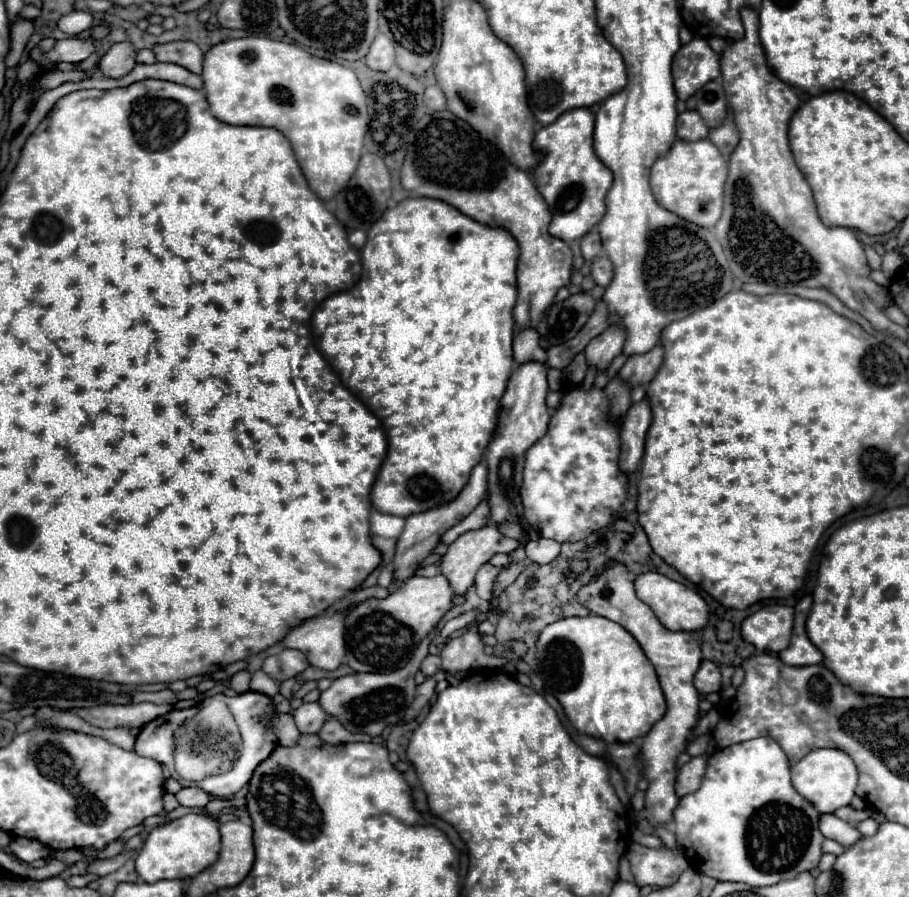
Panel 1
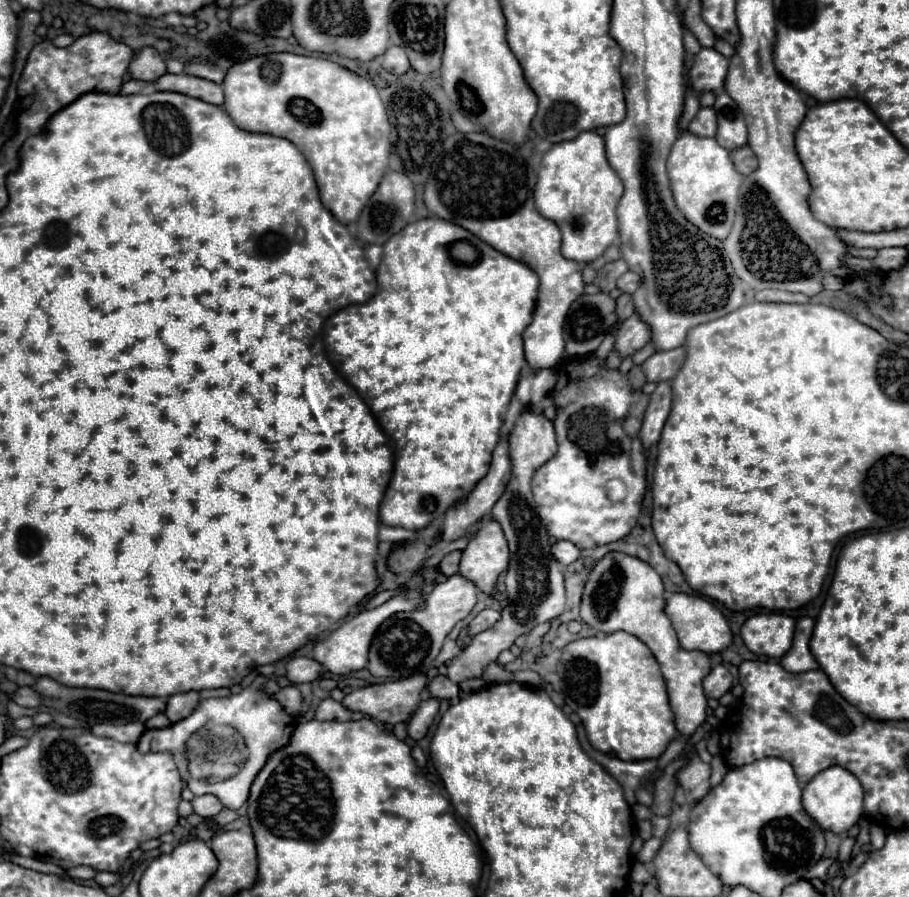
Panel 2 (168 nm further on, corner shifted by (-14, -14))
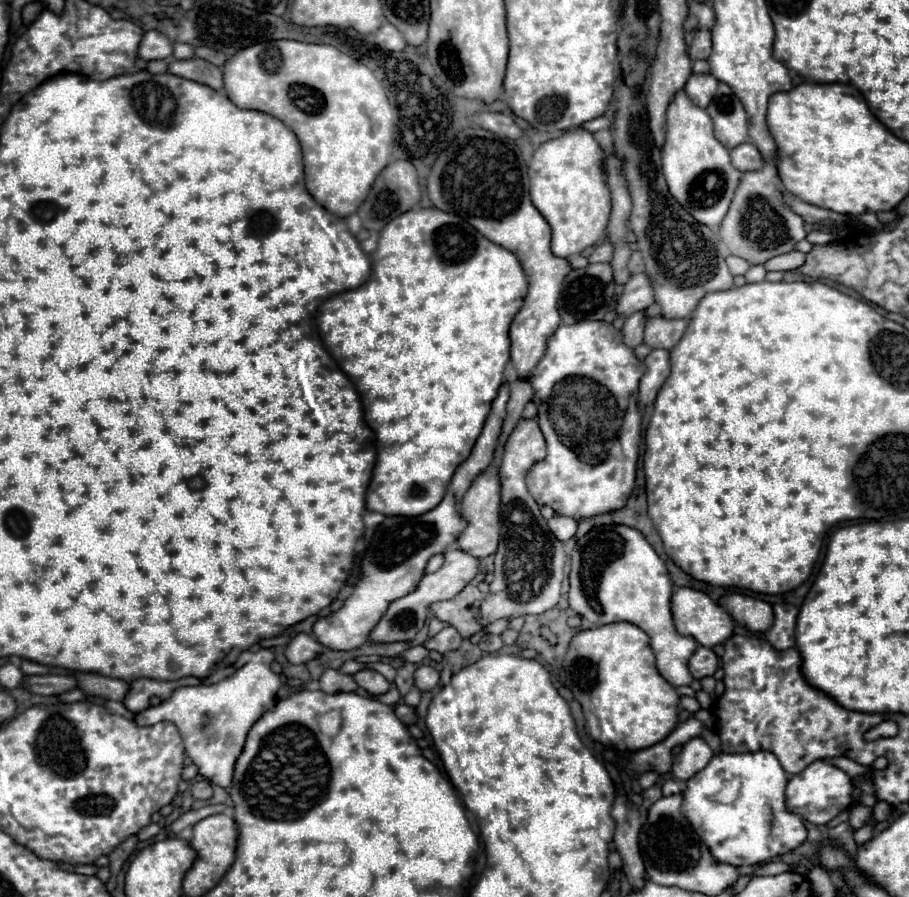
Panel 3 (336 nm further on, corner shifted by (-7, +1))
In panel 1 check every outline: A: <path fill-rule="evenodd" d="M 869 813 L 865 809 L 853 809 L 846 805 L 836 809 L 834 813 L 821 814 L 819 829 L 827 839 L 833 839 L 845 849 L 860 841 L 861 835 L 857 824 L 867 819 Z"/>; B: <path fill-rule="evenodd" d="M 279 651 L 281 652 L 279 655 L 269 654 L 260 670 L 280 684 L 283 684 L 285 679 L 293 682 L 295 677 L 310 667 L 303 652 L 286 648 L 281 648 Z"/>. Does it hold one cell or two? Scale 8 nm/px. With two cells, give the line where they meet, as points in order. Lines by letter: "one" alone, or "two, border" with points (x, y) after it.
A: two, border (833, 814), (844, 820), (855, 826)
B: one

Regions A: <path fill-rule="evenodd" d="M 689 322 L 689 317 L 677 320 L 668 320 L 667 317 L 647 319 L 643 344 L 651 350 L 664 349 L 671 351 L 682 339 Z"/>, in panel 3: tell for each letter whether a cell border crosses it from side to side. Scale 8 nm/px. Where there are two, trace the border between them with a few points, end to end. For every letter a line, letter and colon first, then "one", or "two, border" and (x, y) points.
A: one

